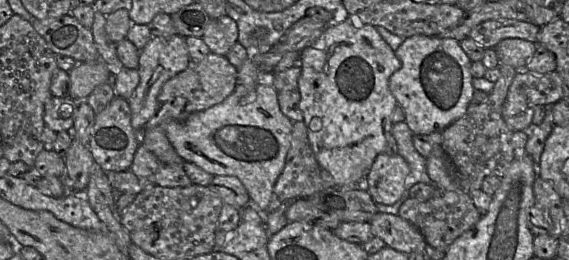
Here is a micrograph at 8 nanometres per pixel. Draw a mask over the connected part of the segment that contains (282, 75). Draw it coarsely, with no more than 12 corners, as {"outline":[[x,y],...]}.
{"outline":[[300,66],[275,71],[271,84],[281,112],[303,121],[299,108]]}

